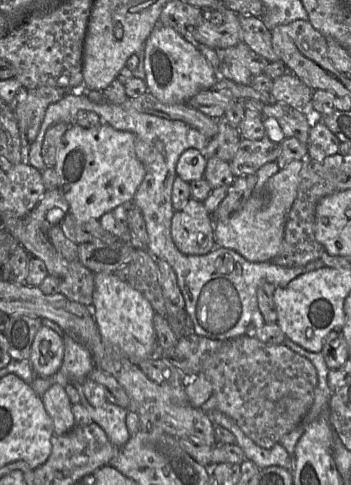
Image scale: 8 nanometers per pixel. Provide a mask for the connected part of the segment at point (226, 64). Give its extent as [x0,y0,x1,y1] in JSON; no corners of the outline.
[215,42,254,84]

